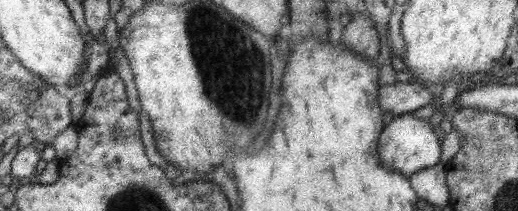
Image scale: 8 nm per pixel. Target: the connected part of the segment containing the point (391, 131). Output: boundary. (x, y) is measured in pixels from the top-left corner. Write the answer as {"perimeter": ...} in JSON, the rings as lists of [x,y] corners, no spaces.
{"perimeter":[[[411,113],[393,116],[390,122],[383,126],[376,147],[378,147],[380,159],[388,163],[390,170],[404,173],[408,178],[416,171],[436,165],[440,155],[440,143],[438,143],[438,137],[434,135],[432,125],[428,121],[420,121],[420,118],[412,116]]]}

